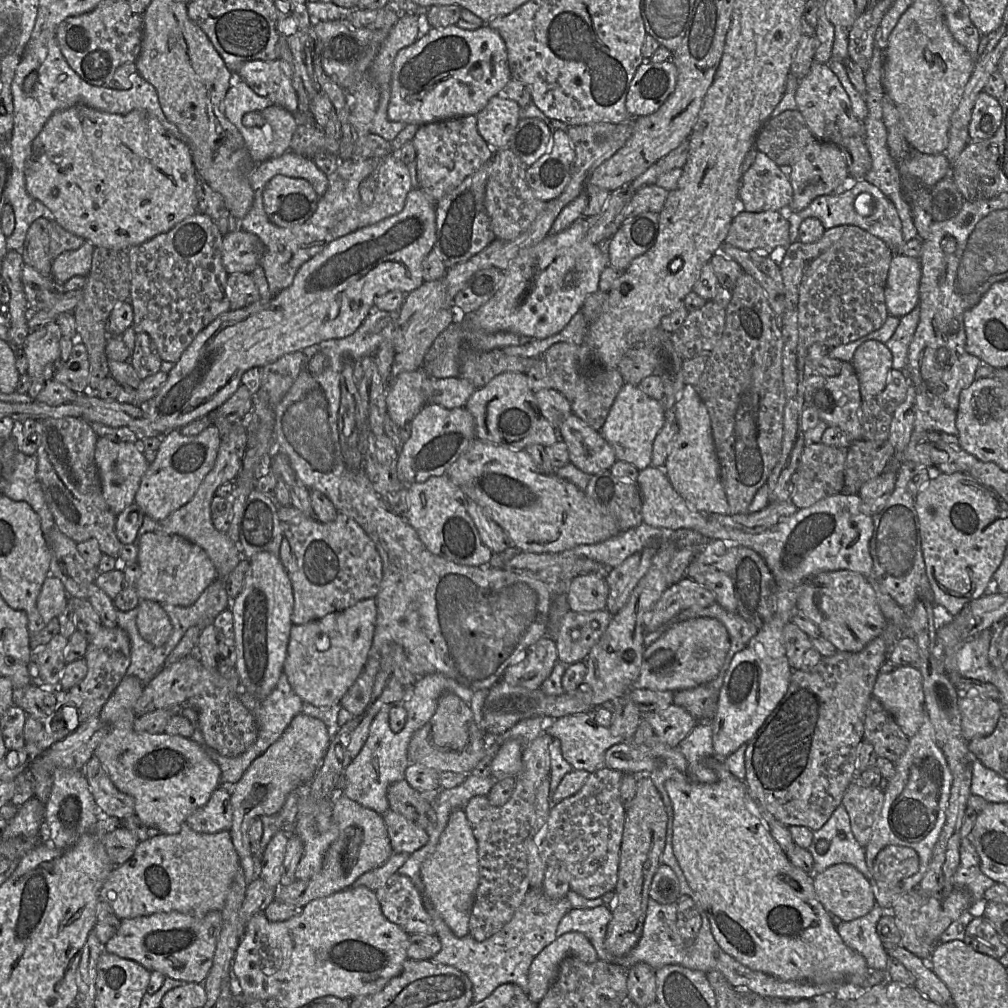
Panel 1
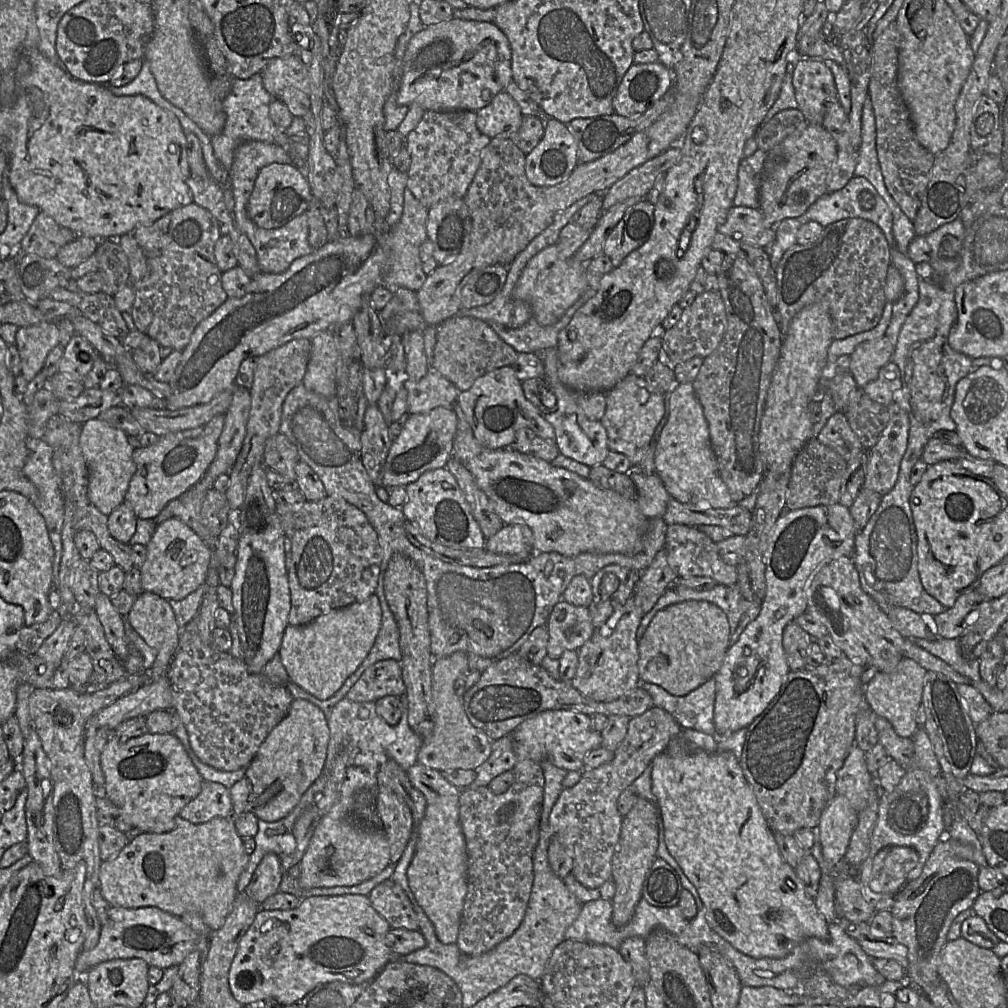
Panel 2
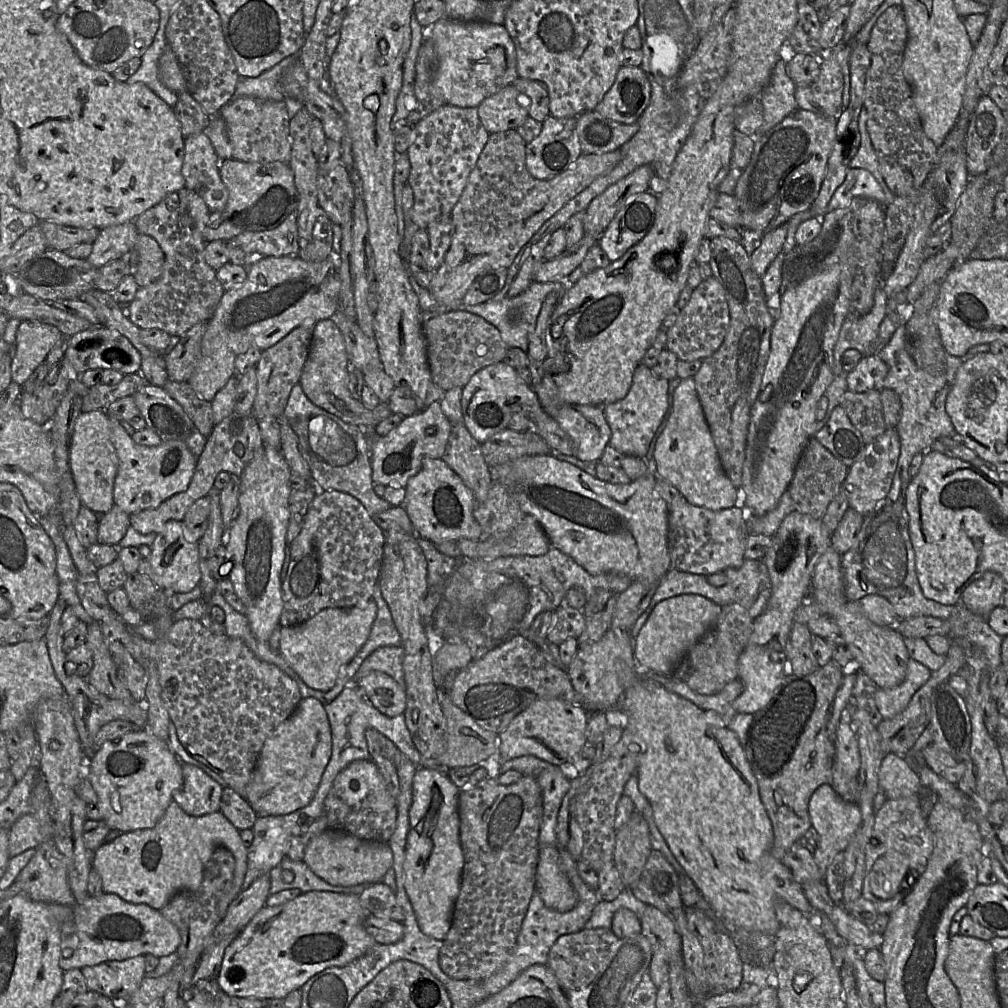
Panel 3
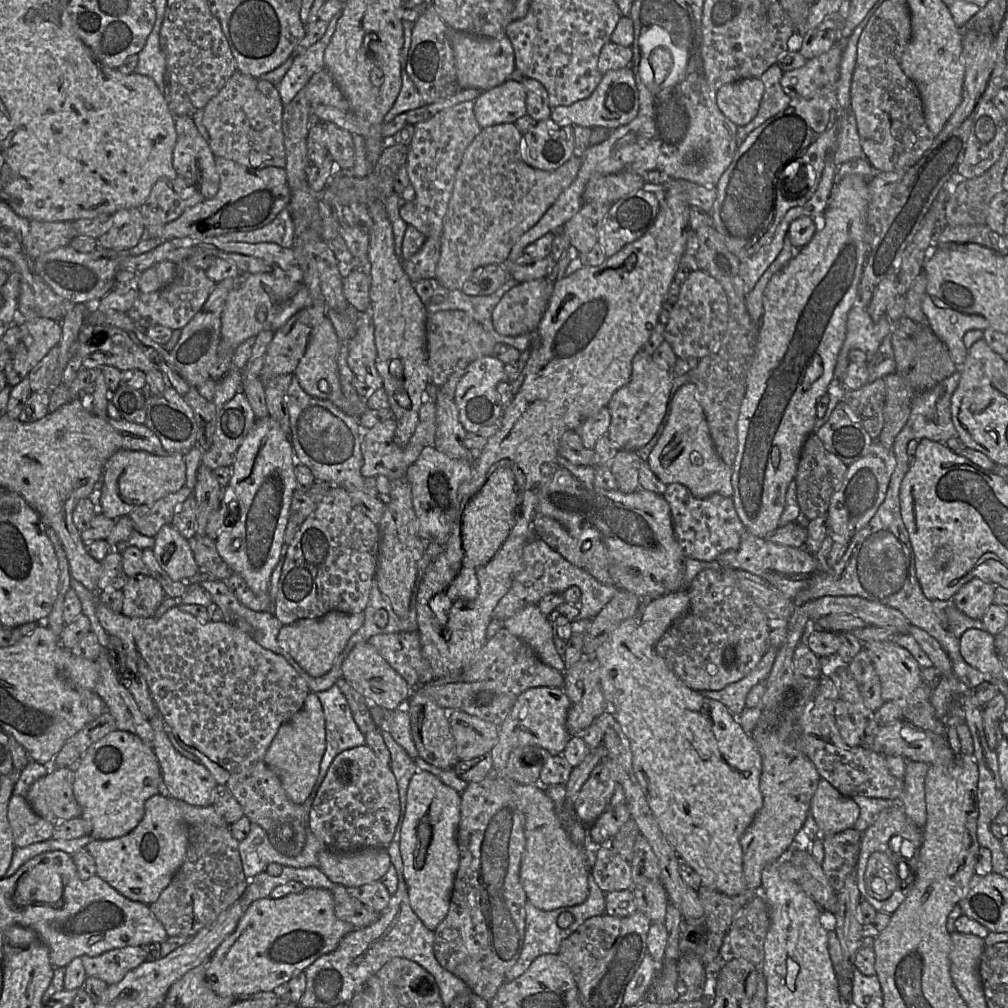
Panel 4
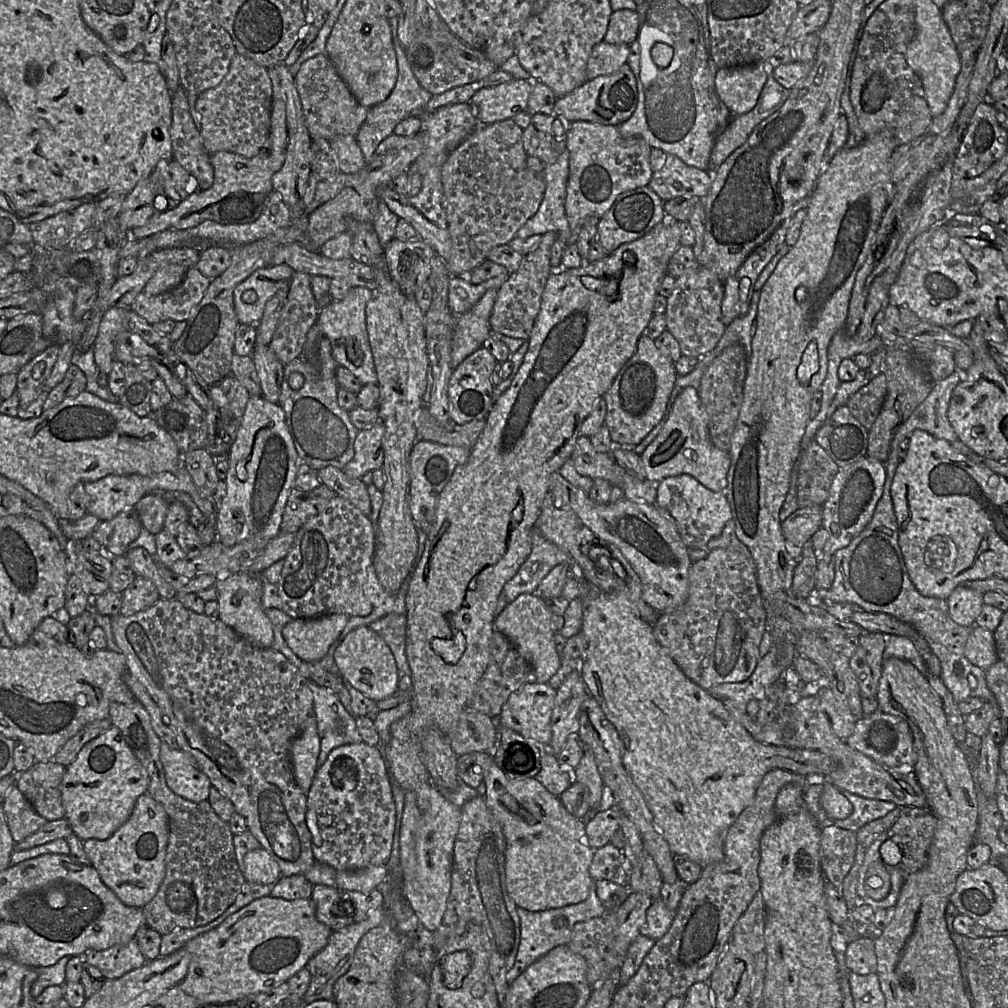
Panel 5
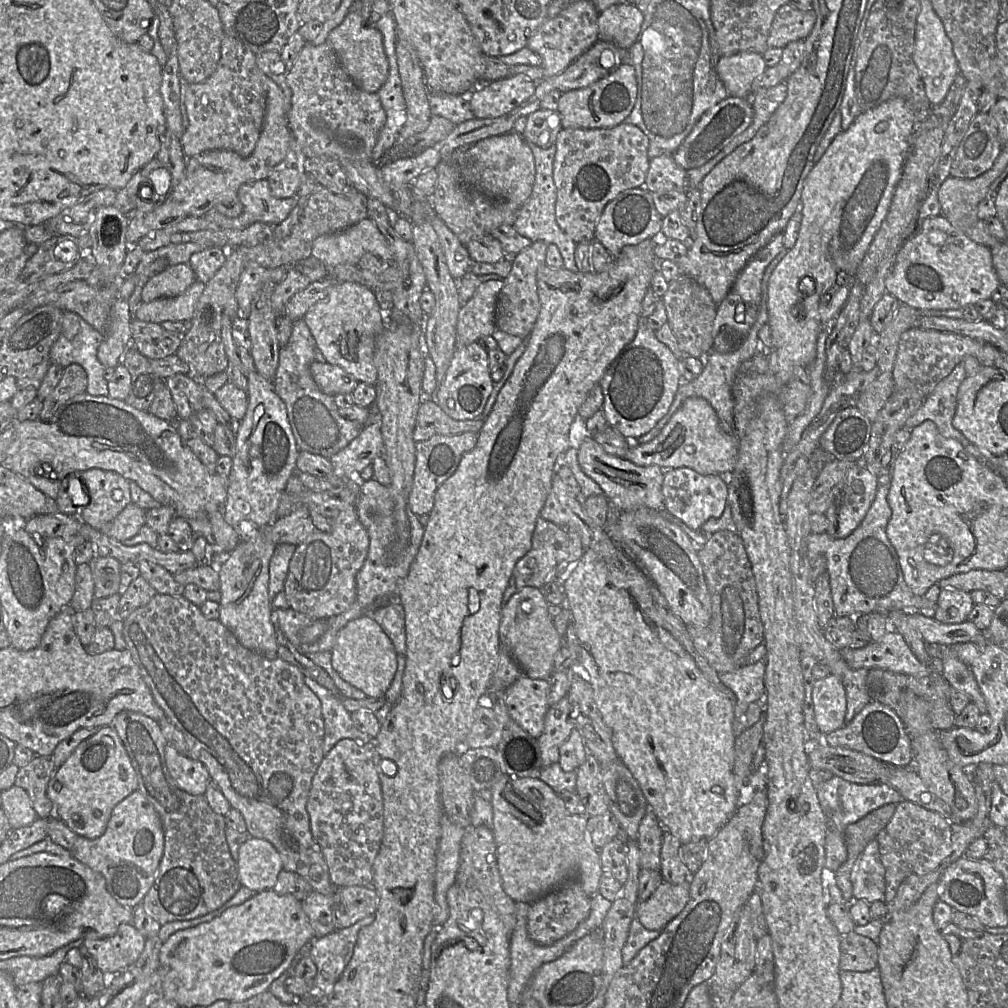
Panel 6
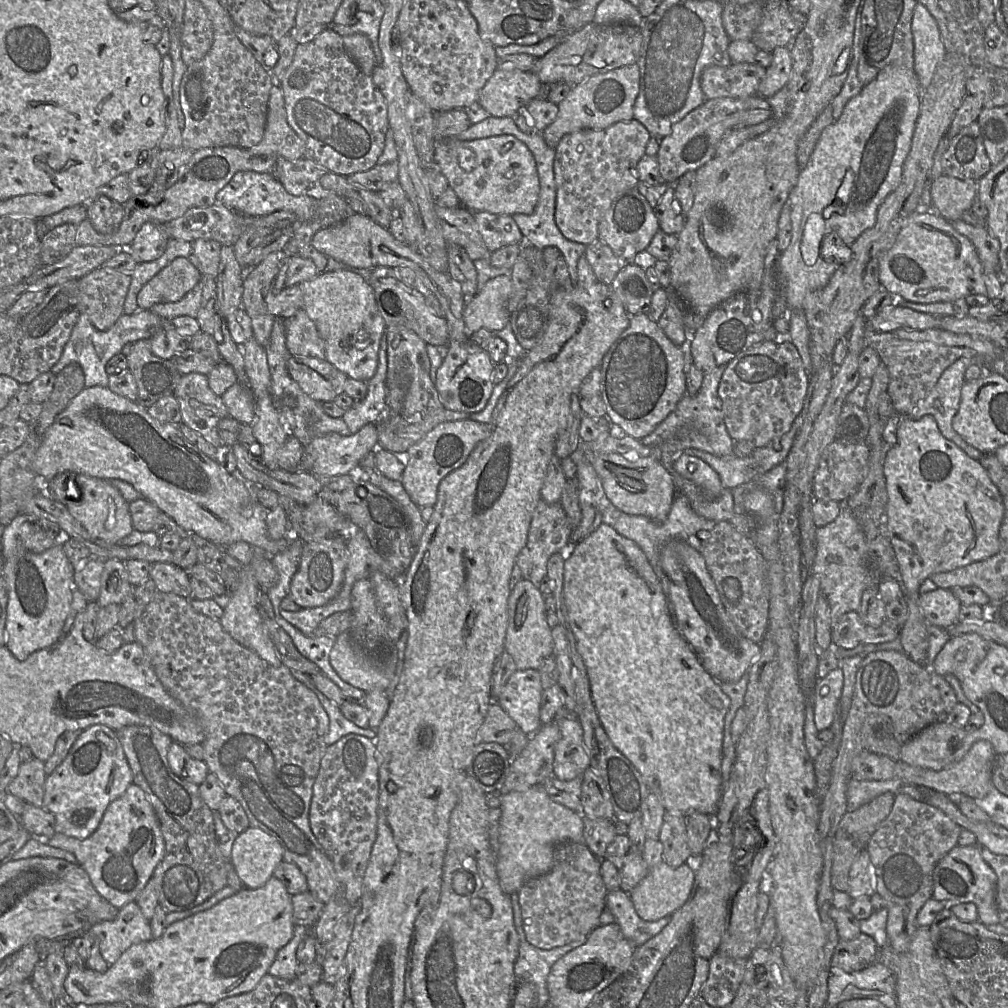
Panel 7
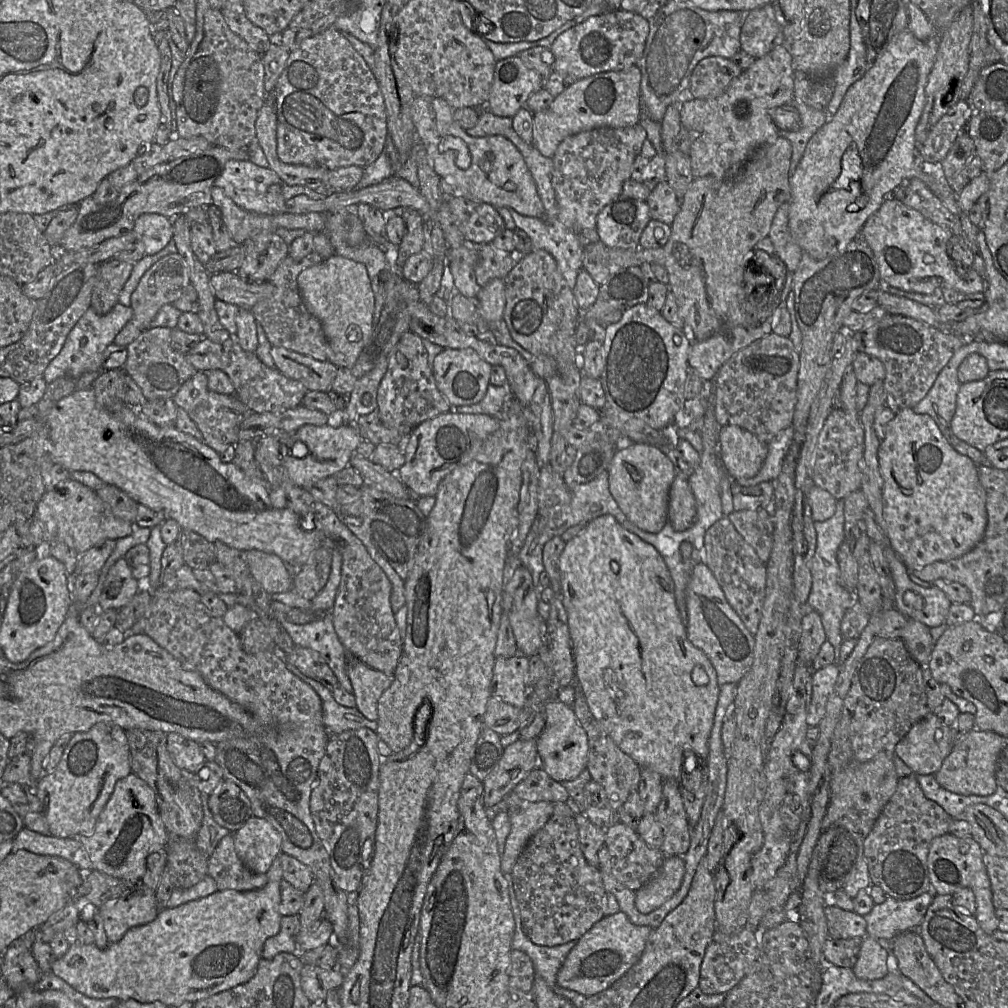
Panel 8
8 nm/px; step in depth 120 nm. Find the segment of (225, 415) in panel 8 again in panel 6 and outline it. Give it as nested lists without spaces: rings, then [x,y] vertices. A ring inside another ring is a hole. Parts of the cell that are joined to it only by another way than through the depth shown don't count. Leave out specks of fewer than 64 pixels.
[[[175,374],[165,379],[172,394],[180,419],[187,419],[192,414],[205,409],[202,398],[200,379],[192,374]]]

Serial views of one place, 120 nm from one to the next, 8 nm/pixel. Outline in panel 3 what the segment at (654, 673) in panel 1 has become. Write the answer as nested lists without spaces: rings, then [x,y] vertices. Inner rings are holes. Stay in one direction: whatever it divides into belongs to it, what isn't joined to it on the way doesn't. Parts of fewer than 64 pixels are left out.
[[[684,594],[659,602],[634,638],[634,656],[641,671],[672,676],[690,648],[708,631],[721,607],[704,596]]]

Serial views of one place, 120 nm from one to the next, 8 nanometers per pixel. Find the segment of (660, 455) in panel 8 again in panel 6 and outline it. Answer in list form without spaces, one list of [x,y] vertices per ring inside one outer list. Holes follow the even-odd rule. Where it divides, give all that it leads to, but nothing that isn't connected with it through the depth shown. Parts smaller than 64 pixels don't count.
[[[581,434],[577,438],[578,462],[582,471],[602,489],[608,501],[612,501],[621,511],[638,508],[661,510],[664,507],[662,484],[665,471],[656,465],[638,466],[626,458],[608,454],[594,441],[591,435]]]

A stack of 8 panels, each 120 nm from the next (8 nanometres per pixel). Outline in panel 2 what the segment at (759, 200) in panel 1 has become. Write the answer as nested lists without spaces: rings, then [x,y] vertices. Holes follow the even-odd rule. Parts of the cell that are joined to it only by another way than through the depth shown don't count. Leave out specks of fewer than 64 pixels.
[[[758,148],[754,154],[741,160],[733,205],[749,208],[759,207],[760,175],[766,153]]]

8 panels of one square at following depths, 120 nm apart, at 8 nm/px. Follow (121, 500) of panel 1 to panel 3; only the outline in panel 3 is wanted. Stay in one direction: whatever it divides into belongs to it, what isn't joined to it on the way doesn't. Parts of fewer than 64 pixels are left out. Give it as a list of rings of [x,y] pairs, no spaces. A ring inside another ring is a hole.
[[[104,410],[81,413],[76,420],[69,448],[69,467],[83,506],[103,515],[114,506],[113,490],[118,456],[110,439],[109,417]]]

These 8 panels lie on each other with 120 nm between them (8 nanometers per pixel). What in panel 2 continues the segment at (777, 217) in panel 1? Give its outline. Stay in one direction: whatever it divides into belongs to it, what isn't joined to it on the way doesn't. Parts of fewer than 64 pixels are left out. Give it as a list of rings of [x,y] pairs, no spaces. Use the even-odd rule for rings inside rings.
[[[733,205],[718,232],[759,248],[768,248],[775,240],[775,229],[768,226],[758,208]]]

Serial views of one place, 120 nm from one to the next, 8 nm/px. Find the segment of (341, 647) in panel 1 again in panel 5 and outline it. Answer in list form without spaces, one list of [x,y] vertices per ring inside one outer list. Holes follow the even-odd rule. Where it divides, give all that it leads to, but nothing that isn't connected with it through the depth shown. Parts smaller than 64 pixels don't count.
[[[331,614],[317,618],[293,619],[284,627],[282,635],[299,658],[318,661],[339,638],[349,617],[346,614]]]

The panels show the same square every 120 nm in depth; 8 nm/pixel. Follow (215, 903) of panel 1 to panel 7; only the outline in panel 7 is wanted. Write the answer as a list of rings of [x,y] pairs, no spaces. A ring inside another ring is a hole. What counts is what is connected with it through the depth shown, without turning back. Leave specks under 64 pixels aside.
[[[131,783],[121,796],[107,806],[98,827],[89,837],[80,839],[57,832],[52,837],[34,837],[73,853],[77,864],[87,872],[97,892],[118,909],[136,900],[165,850],[155,811],[146,793],[135,783]]]

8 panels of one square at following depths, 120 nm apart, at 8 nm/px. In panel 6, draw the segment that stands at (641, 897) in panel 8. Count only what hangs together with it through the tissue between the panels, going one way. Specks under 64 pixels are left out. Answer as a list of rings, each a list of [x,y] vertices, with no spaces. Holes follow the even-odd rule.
[[[664,880],[645,901],[638,902],[636,918],[648,930],[662,931],[689,900],[689,881],[672,884]]]

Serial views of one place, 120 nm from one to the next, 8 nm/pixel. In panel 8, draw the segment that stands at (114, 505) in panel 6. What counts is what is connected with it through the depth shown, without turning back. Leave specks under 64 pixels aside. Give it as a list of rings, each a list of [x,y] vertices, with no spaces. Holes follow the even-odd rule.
[[[68,477],[59,482],[55,489],[47,490],[37,503],[33,520],[43,528],[43,542],[37,548],[44,553],[53,543],[63,542],[83,554],[92,546],[105,540],[117,540],[130,535],[135,523],[130,523],[113,515],[105,503],[88,486]]]

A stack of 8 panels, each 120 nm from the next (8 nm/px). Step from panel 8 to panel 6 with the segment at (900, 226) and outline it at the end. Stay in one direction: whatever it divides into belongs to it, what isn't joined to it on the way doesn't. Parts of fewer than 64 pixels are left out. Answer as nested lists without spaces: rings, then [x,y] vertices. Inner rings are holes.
[[[943,215],[925,218],[905,240],[885,281],[890,294],[913,308],[939,310],[962,309],[966,305],[974,305],[979,300],[991,299],[994,291],[1001,284],[993,265],[991,249],[972,241]]]

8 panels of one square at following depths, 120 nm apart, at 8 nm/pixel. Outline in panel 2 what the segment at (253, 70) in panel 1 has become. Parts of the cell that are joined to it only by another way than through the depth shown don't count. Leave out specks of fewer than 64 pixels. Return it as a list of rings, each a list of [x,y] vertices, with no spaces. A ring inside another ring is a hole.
[[[295,56],[271,61],[259,74],[273,100],[285,104],[293,117],[304,119],[310,109],[310,76]]]

